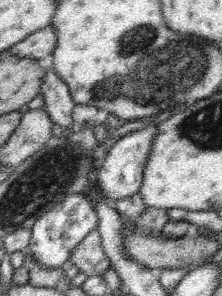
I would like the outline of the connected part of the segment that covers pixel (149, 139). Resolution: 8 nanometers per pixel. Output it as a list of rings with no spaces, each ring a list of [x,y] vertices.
[[[157,124],[146,126],[141,130],[128,133],[119,139],[112,140],[106,158],[99,171],[95,172],[96,180],[100,183],[100,189],[106,193],[109,201],[113,203],[128,196],[133,197],[142,186],[142,174],[150,148],[154,144]]]

